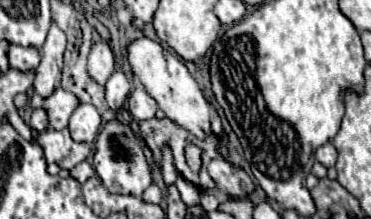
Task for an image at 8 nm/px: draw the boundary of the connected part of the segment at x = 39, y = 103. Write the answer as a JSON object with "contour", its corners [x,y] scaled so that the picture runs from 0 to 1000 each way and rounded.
{"contour":[[[156,402],[135,447],[113,457],[97,420],[81,438],[86,493],[124,493],[135,530],[135,575],[151,594],[183,580],[189,530],[199,493],[216,475],[210,447],[194,420],[178,420],[173,402]]]}

